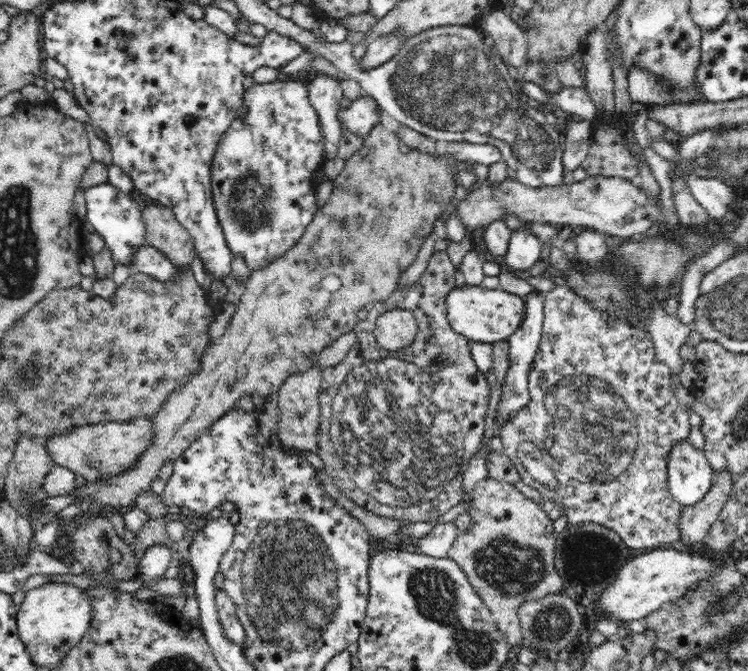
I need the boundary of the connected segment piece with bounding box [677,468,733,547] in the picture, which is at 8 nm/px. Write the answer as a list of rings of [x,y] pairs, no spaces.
[[[724,468],[724,472],[714,474],[712,486],[700,502],[690,507],[681,506],[682,514],[677,524],[681,534],[680,542],[688,547],[698,544],[705,538],[711,524],[720,516],[732,487],[732,474]]]

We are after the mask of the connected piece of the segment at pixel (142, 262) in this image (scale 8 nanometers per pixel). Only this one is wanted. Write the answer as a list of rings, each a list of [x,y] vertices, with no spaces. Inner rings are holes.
[[[149,245],[137,250],[131,267],[134,272],[146,274],[163,282],[172,281],[179,272],[179,268],[161,250]]]

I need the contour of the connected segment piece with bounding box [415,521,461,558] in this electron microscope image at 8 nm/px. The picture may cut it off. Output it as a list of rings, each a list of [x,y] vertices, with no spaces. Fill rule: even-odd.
[[[453,521],[436,523],[426,536],[420,537],[415,546],[417,551],[421,551],[423,555],[430,555],[436,558],[448,557],[448,550],[460,533]]]

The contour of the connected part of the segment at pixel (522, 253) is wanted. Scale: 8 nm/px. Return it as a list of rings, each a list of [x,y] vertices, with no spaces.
[[[525,228],[512,231],[508,250],[500,262],[504,269],[526,277],[529,270],[540,261],[542,245],[538,236]]]

